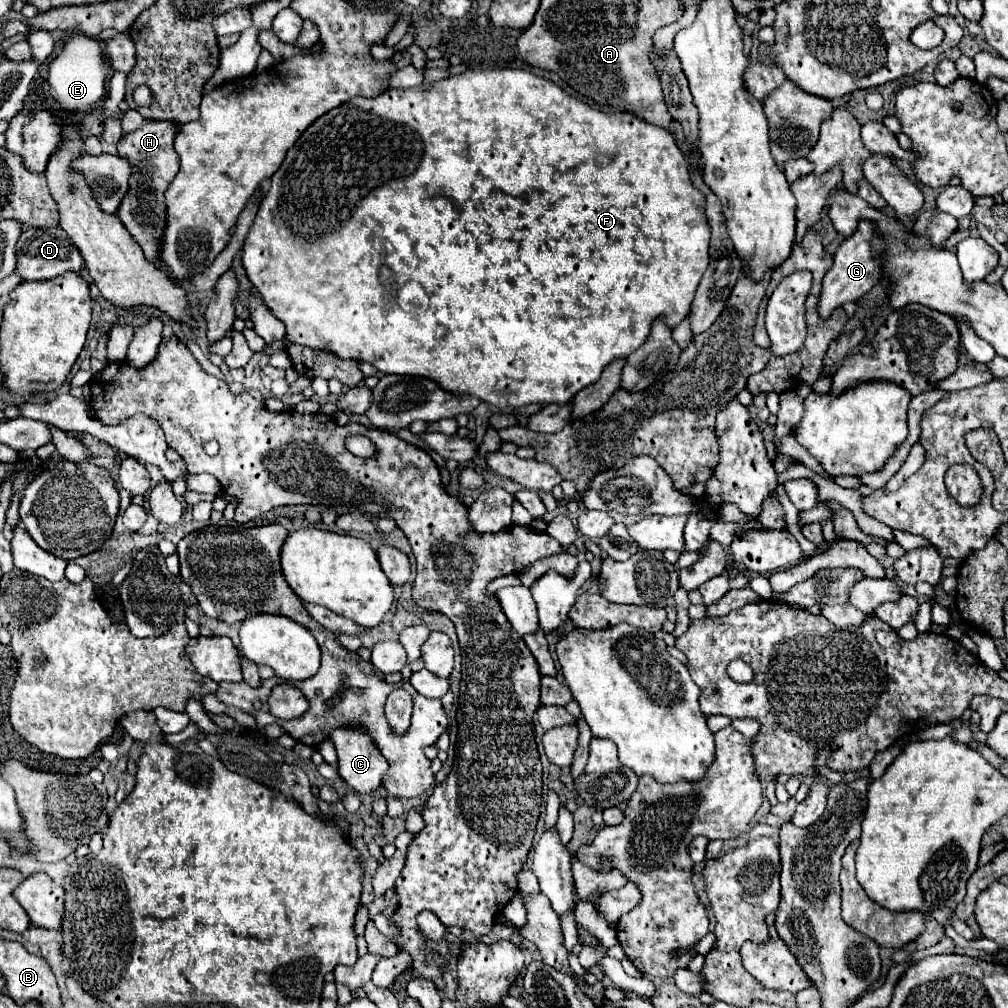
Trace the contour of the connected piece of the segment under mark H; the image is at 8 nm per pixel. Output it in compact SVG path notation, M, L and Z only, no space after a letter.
M129 109L121 117L121 125L123 125L123 137L117 143L117 151L119 157L129 161L131 177L129 177L129 191L117 209L117 217L131 233L131 237L141 245L145 259L157 269L161 269L163 267L161 249L163 249L163 237L167 227L165 191L179 171L179 155L175 153L173 147L175 133L179 133L179 123L145 119L135 109Z

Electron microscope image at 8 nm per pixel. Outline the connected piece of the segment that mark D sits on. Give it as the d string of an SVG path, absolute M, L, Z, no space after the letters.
M23 227L23 235L19 239L19 261L17 273L25 281L37 279L53 279L67 271L79 273L83 269L83 257L75 243L61 227Z

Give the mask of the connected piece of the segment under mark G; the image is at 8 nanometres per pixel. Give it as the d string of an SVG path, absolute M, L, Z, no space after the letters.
M861 221L857 231L837 247L837 251L833 255L833 259L835 259L833 267L823 277L823 285L821 285L821 293L819 293L819 305L817 305L819 317L823 317L823 319L831 317L831 313L837 307L843 307L845 303L861 299L879 281L881 269L879 269L877 253L871 249L871 239L875 235L877 235L875 225L871 221Z

